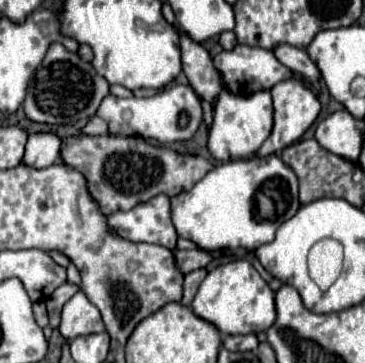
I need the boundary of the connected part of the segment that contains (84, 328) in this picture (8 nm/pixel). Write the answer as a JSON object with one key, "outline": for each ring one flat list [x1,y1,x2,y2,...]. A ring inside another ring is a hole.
{"outline":[[78,291,62,309,62,323,58,327,60,335,68,341,104,331,104,321,96,305,88,301,88,297]]}

